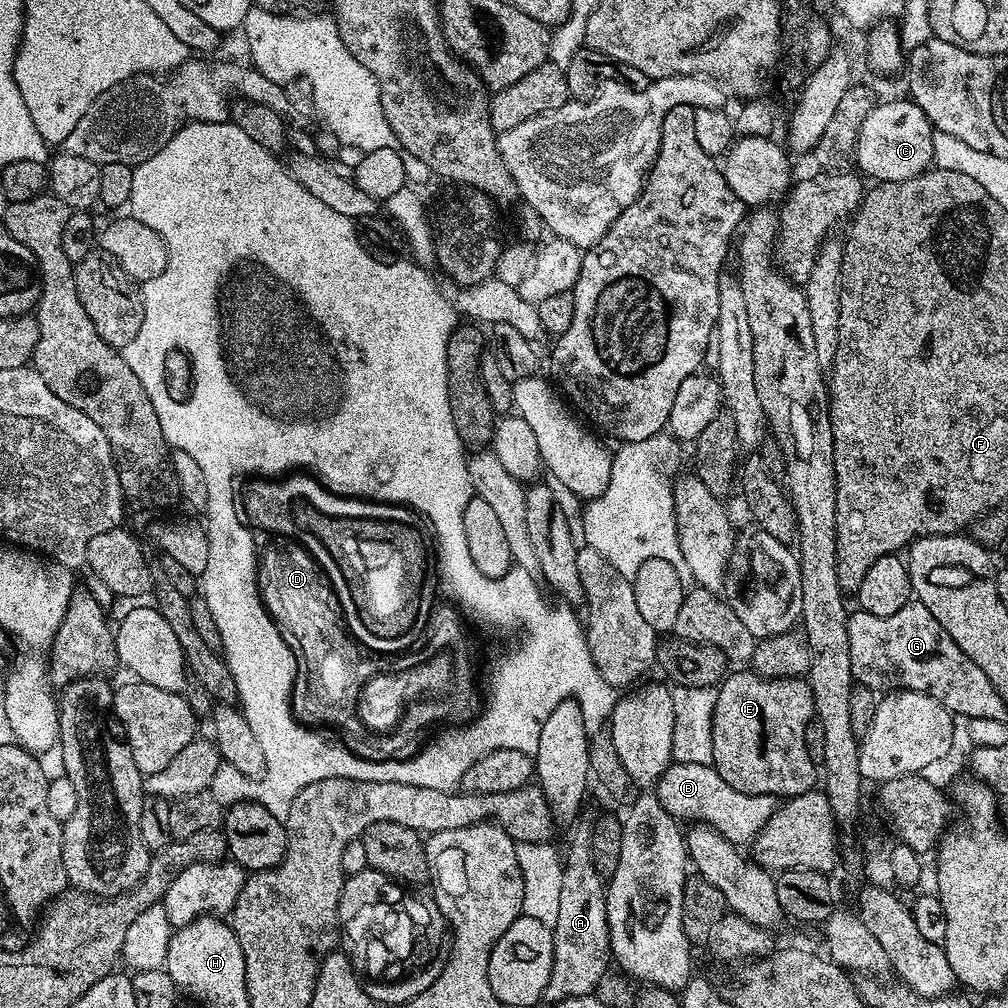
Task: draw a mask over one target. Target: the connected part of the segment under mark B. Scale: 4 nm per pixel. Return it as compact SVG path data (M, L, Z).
M672 762L657 780L654 793L659 804L675 819L714 827L735 846L751 843L780 805L774 795L742 794L716 768L702 763Z

